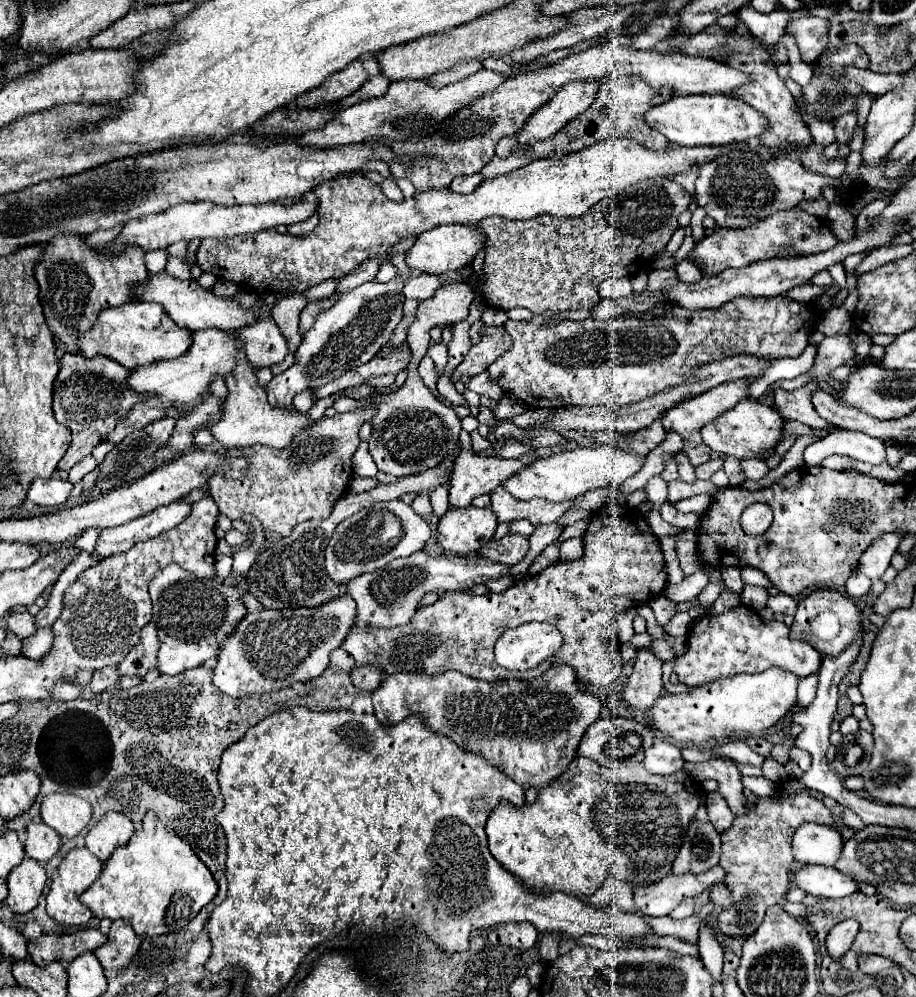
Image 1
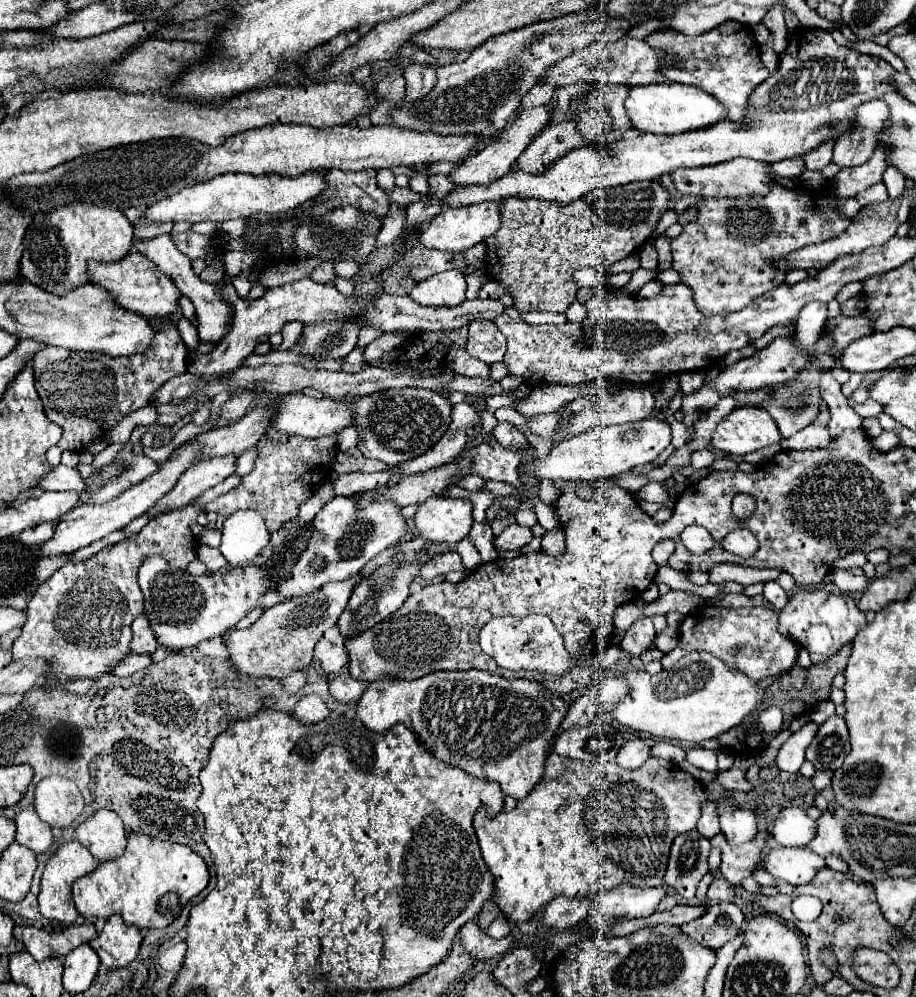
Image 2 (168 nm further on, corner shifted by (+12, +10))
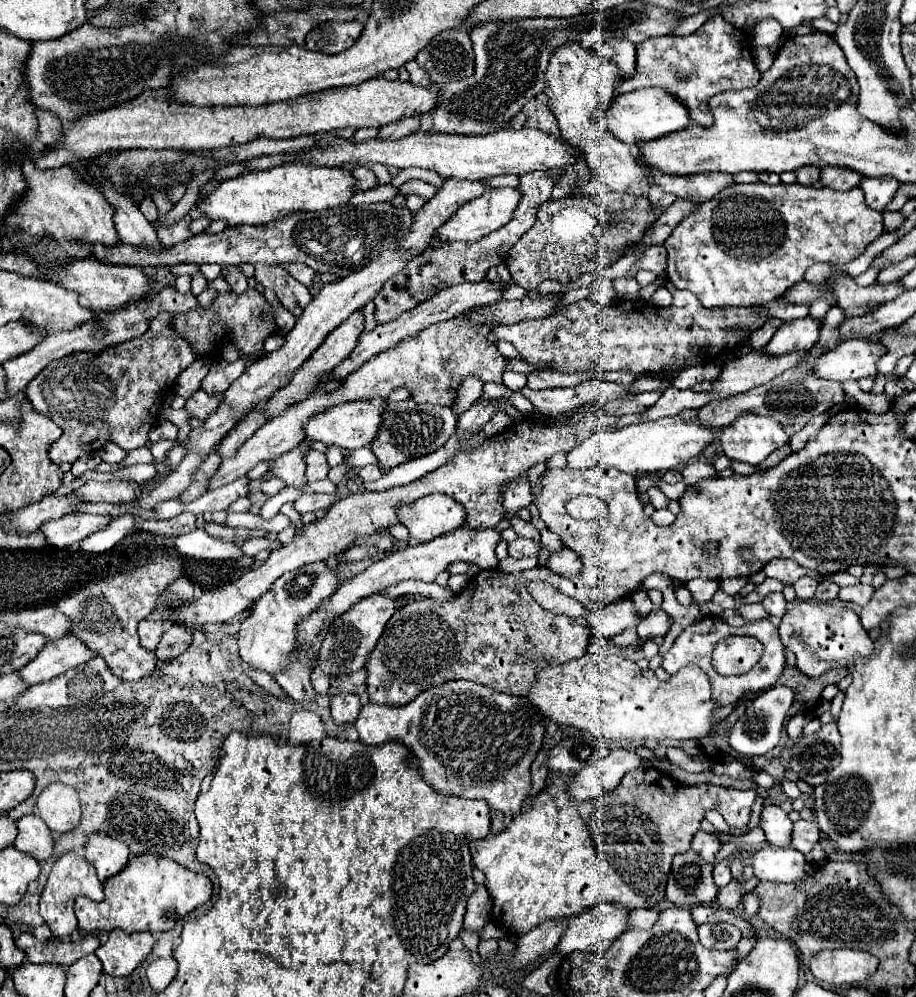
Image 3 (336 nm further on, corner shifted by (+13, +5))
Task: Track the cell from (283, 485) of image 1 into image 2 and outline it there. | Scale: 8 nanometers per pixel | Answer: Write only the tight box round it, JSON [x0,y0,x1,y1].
[204,434,338,532]

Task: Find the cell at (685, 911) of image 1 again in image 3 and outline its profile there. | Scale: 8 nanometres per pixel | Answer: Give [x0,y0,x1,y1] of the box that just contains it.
[629,909,659,929]

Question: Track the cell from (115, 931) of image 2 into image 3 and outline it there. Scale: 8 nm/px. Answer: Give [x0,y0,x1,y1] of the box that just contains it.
[95,931,155,977]

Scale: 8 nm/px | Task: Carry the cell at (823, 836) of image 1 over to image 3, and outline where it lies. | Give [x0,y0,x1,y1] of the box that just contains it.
[759,805,793,847]

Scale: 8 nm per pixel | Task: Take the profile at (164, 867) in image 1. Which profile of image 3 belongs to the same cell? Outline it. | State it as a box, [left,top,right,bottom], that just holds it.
[75,855,213,935]

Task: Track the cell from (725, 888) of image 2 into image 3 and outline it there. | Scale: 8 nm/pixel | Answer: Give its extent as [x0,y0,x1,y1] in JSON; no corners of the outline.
[717,881,745,909]

